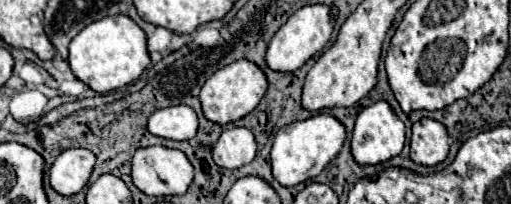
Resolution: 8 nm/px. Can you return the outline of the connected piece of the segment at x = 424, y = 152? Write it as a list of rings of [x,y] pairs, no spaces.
[[[419,119],[411,135],[411,159],[419,165],[437,165],[449,153],[449,135],[443,123],[435,119]]]

